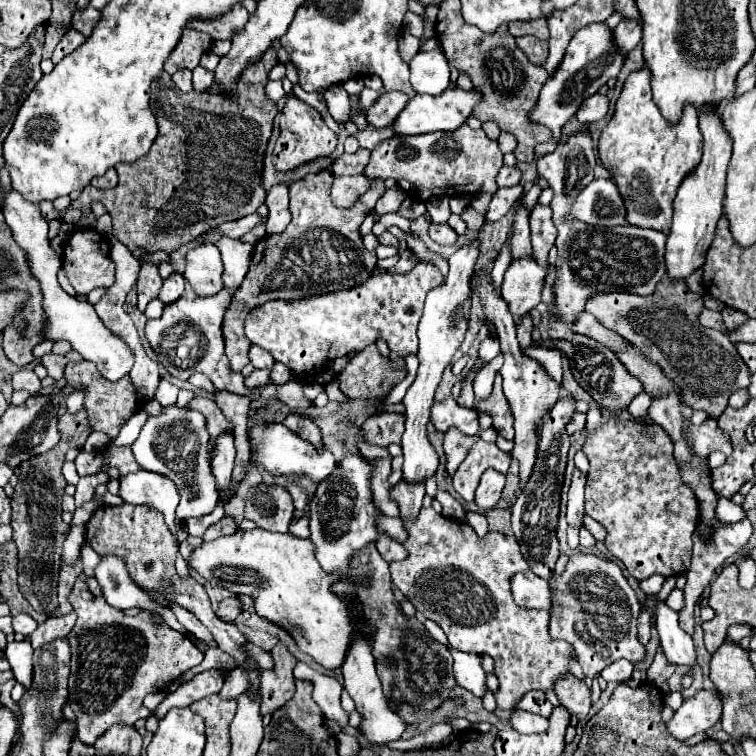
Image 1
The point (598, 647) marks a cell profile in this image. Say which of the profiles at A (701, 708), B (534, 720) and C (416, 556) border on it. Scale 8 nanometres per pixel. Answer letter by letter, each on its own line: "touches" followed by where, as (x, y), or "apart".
A: apart
B: apart
C: touches (559, 639)

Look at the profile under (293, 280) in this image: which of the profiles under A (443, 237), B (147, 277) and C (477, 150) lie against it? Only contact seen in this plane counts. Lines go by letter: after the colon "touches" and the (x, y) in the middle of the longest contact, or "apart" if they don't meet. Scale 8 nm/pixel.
A: apart
B: apart
C: touches (367, 163)

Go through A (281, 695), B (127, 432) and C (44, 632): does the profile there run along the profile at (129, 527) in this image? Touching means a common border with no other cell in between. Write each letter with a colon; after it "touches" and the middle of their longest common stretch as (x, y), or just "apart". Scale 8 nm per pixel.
A: touches (257, 680)
B: apart
C: apart

